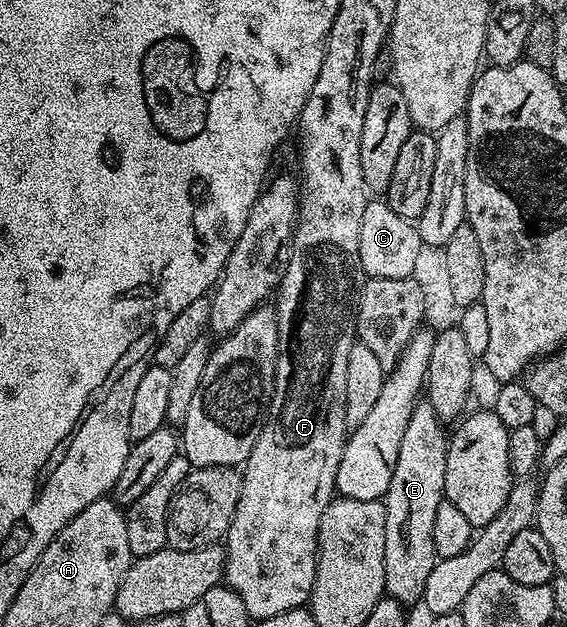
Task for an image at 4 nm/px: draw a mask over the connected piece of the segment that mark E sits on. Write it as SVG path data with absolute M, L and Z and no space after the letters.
M428 399L418 400L415 410L411 410L407 430L403 432L399 458L395 458L395 474L391 474L391 486L383 497L387 514L387 542L383 546L385 591L406 606L421 600L427 578L439 559L433 531L435 510L439 510L447 474L449 441L445 428Z

